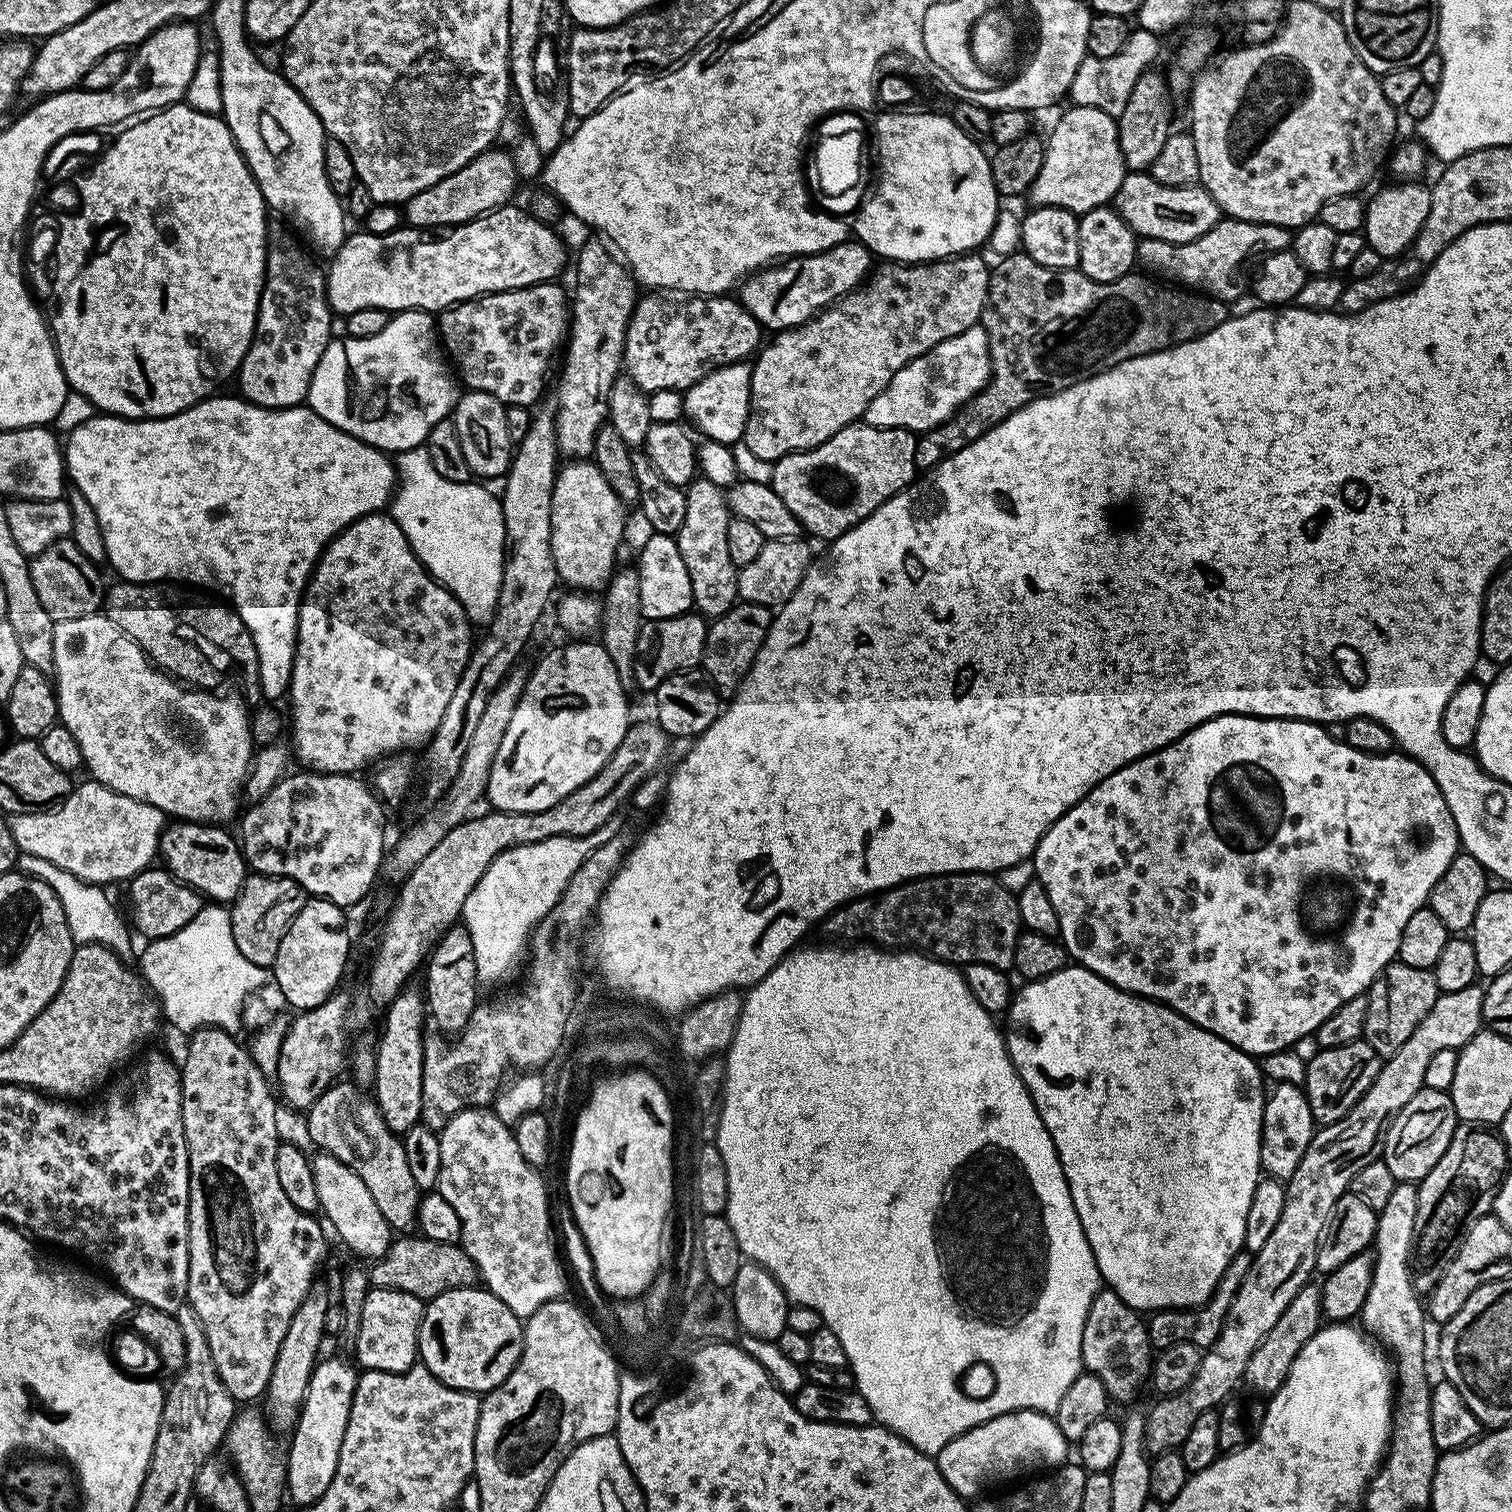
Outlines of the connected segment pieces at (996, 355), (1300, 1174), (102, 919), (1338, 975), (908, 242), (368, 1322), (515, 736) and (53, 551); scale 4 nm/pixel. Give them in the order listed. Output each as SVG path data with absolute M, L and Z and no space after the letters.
M1022 250L997 259L995 263L988 277L988 297L984 303L984 312L980 315L980 324L986 330L988 339L992 375L984 389L971 396L959 412L955 412L938 427L917 435L914 446L917 469L931 470L938 467L943 460L958 454L958 450L970 446L978 438L982 438L982 434L986 434L991 428L1010 418L1010 414L1025 408L1039 396L1052 396L1130 358L1161 352L1175 344L1185 344L1188 340L1194 340L1222 326L1222 322L1230 318L1229 305L1225 301L1209 299L1207 295L1192 290L1177 290L1167 283L1157 282L1148 274L1129 274L1114 282L1098 282L1075 268L1042 266Z
M1479 983L1471 984L1470 986L1466 986L1466 990L1454 990L1453 992L1441 992L1440 997L1436 999L1434 1002L1434 1006L1430 1010L1430 1014L1426 1014L1426 1018L1422 1018L1422 1022L1418 1022L1418 1030L1414 1030L1414 1034L1410 1034L1410 1038L1406 1038L1406 1042L1402 1042L1402 1046L1395 1052L1394 1055L1387 1057L1380 1065L1380 1073L1378 1074L1378 1078L1374 1078L1374 1082L1370 1086L1370 1090L1366 1090L1366 1094L1362 1094L1362 1098L1358 1101L1357 1104L1350 1110L1350 1114L1346 1114L1342 1119L1336 1124L1326 1124L1323 1125L1317 1131L1316 1135L1313 1136L1312 1141L1310 1142L1310 1146L1306 1150L1306 1154L1302 1154L1302 1162L1298 1162L1298 1170L1294 1170L1294 1174L1287 1180L1286 1182L1286 1191L1288 1193L1288 1197L1286 1198L1286 1202L1282 1206L1282 1218L1278 1218L1278 1226L1274 1226L1274 1231L1270 1233L1270 1238L1266 1238L1265 1244L1262 1245L1262 1250L1258 1250L1254 1253L1252 1257L1252 1265L1250 1266L1250 1270L1246 1274L1246 1278L1242 1282L1242 1286L1238 1290L1238 1294L1234 1298L1234 1302L1230 1306L1230 1314L1226 1314L1226 1322L1222 1326L1222 1334L1218 1334L1218 1338L1212 1343L1208 1349L1201 1355L1200 1361L1198 1362L1198 1370L1194 1370L1194 1378L1190 1378L1190 1382L1186 1382L1186 1386L1182 1386L1182 1390L1178 1390L1177 1392L1169 1392L1167 1394L1161 1395L1159 1397L1160 1401L1157 1402L1156 1405L1153 1406L1152 1409L1147 1409L1146 1415L1144 1417L1144 1447L1147 1449L1149 1453L1155 1454L1157 1452L1170 1452L1173 1450L1179 1450L1182 1445L1186 1442L1186 1434L1190 1434L1190 1426L1194 1426L1194 1422L1196 1419L1199 1418L1200 1415L1206 1414L1207 1412L1213 1411L1217 1406L1224 1403L1225 1400L1229 1399L1237 1391L1236 1383L1239 1385L1241 1381L1244 1379L1244 1371L1246 1370L1246 1362L1250 1362L1250 1354L1254 1354L1254 1350L1258 1350L1258 1346L1262 1342L1262 1338L1266 1338L1266 1334L1270 1334L1270 1329L1274 1326L1274 1322L1278 1322L1278 1318L1282 1318L1282 1310L1286 1310L1286 1306L1290 1306L1290 1301L1294 1299L1294 1294L1298 1294L1298 1290L1302 1290L1304 1285L1309 1283L1313 1279L1314 1273L1316 1272L1316 1251L1318 1250L1318 1246L1320 1245L1320 1237L1323 1236L1325 1228L1328 1227L1328 1219L1332 1216L1332 1211L1334 1210L1334 1206L1338 1202L1338 1198L1342 1198L1344 1193L1348 1191L1348 1187L1350 1186L1350 1182L1354 1178L1354 1174L1358 1174L1358 1170L1362 1170L1362 1166L1370 1166L1370 1162L1374 1162L1375 1160L1381 1159L1383 1150L1384 1150L1384 1139L1386 1138L1386 1134L1390 1130L1390 1126L1394 1122L1394 1118L1400 1111L1402 1110L1402 1106L1406 1106L1406 1102L1410 1102L1410 1098L1414 1098L1414 1094L1418 1094L1421 1088L1424 1087L1424 1079L1426 1078L1426 1065L1434 1059L1434 1054L1438 1054L1441 1050L1450 1050L1451 1048L1455 1048L1457 1050L1464 1047L1466 1042L1470 1042L1470 1038L1474 1038L1474 1034L1478 1031L1481 1031L1482 1028L1482 1021L1484 1019L1484 1015L1482 1014L1482 1002L1484 1001L1484 988L1481 987Z
M25 852L17 855L15 867L30 876L40 877L46 882L46 886L50 886L50 890L54 890L54 894L58 894L62 910L66 914L66 922L70 926L70 934L77 945L101 944L121 960L131 961L133 933L130 931L129 921L120 917L119 910L112 905L111 898L104 893L107 891L101 885L87 884L85 880L74 878L74 874L62 870L62 866L54 866L54 862L46 862L46 858L36 858L34 854Z
M1229 714L1216 716L1205 724L1191 728L1185 736L1178 738L1174 743L1167 744L1160 751L1151 752L1148 756L1139 756L1134 762L1122 766L1114 774L1110 774L1106 779L1094 785L1069 812L1064 812L1062 818L1058 818L1048 827L1046 834L1036 847L1034 863L1036 866L1035 879L1040 880L1042 886L1046 886L1046 894L1050 894L1050 902L1054 902L1054 910L1058 910L1059 939L1068 951L1069 957L1079 967L1088 968L1124 992L1167 1004L1175 1012L1182 1013L1190 1022L1218 1034L1218 1038L1230 1042L1246 1055L1253 1058L1263 1058L1275 1052L1291 1049L1303 1036L1311 1037L1316 1028L1322 1026L1322 1022L1326 1022L1326 1018L1330 1018L1330 1014L1334 1014L1334 1010L1338 1010L1338 1006L1342 1006L1342 1002L1367 993L1372 986L1372 981L1379 976L1385 966L1397 959L1402 929L1405 928L1406 922L1410 922L1410 914L1414 914L1414 910L1427 905L1428 896L1434 890L1434 882L1438 882L1438 878L1442 878L1446 866L1450 866L1450 862L1455 858L1459 848L1460 835L1456 832L1454 818L1450 814L1450 806L1446 806L1446 798L1442 798L1442 790L1438 790L1434 778L1411 756L1401 754L1396 750L1389 752L1386 756L1375 756L1374 754L1366 754L1362 750L1354 750L1349 744L1328 738L1324 725L1314 724L1311 720L1286 720L1267 716Z
M884 110L876 120L876 148L874 155L883 159L883 179L876 180L870 195L861 203L854 219L854 236L860 243L865 244L873 257L884 262L899 262L902 264L927 264L929 260L944 260L948 256L963 256L977 251L976 248L987 245L988 235L996 225L996 209L998 207L998 193L992 177L992 161L989 153L983 152L981 145L971 140L952 121L951 115L939 116L936 112L908 112L912 110Z
M372 1288L362 1305L362 1322L358 1326L358 1342L354 1360L361 1369L373 1372L404 1372L418 1360L418 1330L424 1317L425 1301L414 1294L389 1288Z
M593 642L593 644L564 644L561 648L552 648L536 664L532 676L527 677L524 685L524 693L514 710L514 718L510 718L510 726L506 726L506 734L502 734L502 744L498 746L498 752L494 754L494 762L490 766L490 776L488 778L488 788L486 800L495 811L498 812L537 812L538 810L550 810L554 802L562 802L566 794L574 794L578 786L590 782L606 766L606 762L618 750L622 738L628 733L630 717L628 717L628 700L624 697L626 686L618 678L618 670L614 670L614 662L610 662L610 654L606 654L603 644Z
M70 538L54 542L30 560L30 578L34 582L34 591L38 593L38 602L42 602L46 614L50 614L54 621L86 618L101 611L106 583L100 577L100 571Z

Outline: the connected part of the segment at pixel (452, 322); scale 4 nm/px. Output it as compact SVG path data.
M545 282L532 284L529 288L515 288L513 292L487 292L485 296L453 304L451 308L439 313L438 335L442 347L450 357L462 384L464 379L465 389L489 392L505 406L517 404L528 408L541 399L539 396L543 394L544 383L548 380L552 355L559 348L561 351L570 332L570 296L558 285L556 282Z

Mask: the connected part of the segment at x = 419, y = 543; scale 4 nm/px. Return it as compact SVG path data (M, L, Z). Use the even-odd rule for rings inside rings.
M427 447L395 453L398 487L390 501L392 520L406 534L414 554L464 607L473 625L487 625L496 613L504 573L504 505L480 482L449 482L430 463Z

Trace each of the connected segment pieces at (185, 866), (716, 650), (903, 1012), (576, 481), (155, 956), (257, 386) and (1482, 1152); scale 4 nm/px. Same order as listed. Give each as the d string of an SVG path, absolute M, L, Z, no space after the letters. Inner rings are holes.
M208 822L169 823L160 836L159 855L162 857L162 860L164 856L162 864L167 871L171 872L182 883L189 884L201 896L212 902L231 902L236 899L236 895L238 895L240 888L245 882L246 865L237 837L233 833L231 836L230 833L223 832L220 828L223 827L213 826Z
M737 602L726 614L715 617L709 623L702 670L721 698L731 698L739 690L744 675L752 668L754 658L770 630L773 615L773 609L761 604Z
M860 942L860 943L857 943L857 944L856 944L856 945L855 945L855 946L844 946L844 947L848 947L848 948L804 948L804 947L805 947L805 946L800 946L800 947L797 947L797 948L796 948L796 949L795 949L795 950L793 950L793 951L791 951L791 952L789 952L789 953L788 953L788 955L787 955L787 956L785 956L785 957L784 957L784 959L782 959L782 960L779 960L779 961L778 961L778 963L776 963L776 964L775 964L775 966L774 966L774 967L773 967L773 968L772 968L772 969L771 969L771 970L770 970L770 974L766 974L766 978L762 978L762 979L761 979L761 980L759 980L759 981L758 981L758 983L756 983L756 984L753 984L753 985L751 985L751 987L749 987L749 988L748 988L748 989L747 989L747 992L746 992L746 995L745 995L745 996L744 996L744 1005L743 1005L743 1006L742 1006L742 1014L741 1014L741 1015L740 1015L740 1021L739 1021L739 1022L738 1022L738 1026L737 1026L737 1027L736 1027L736 1033L735 1033L735 1034L734 1034L734 1038L733 1038L733 1039L732 1039L732 1044L731 1044L731 1045L730 1045L730 1046L729 1046L729 1047L728 1047L728 1051L727 1051L727 1053L726 1053L726 1063L725 1063L725 1065L724 1065L724 1105L723 1105L723 1106L722 1106L722 1114L721 1114L721 1115L720 1115L720 1125L719 1125L719 1126L718 1126L718 1134L717 1134L717 1135L716 1135L716 1138L715 1138L715 1141L714 1141L714 1143L715 1143L715 1146L716 1146L716 1148L717 1148L717 1149L718 1149L718 1150L719 1150L719 1151L720 1151L720 1153L721 1153L721 1154L722 1154L722 1162L723 1162L723 1163L724 1163L724 1165L725 1165L725 1166L726 1166L726 1178L727 1178L727 1179L728 1179L728 1210L727 1210L727 1213L726 1213L726 1215L727 1215L727 1218L728 1218L728 1221L729 1221L729 1222L730 1222L730 1230L734 1230L734 1238L738 1238L738 1246L739 1246L739 1247L740 1247L740 1248L741 1248L741 1250L743 1250L743 1251L744 1251L744 1254L745 1254L745 1257L747 1257L747 1259L748 1259L748 1260L749 1260L749 1261L751 1261L751 1263L753 1263L753 1264L761 1264L761 1266L763 1266L763 1267L764 1267L764 1269L765 1269L765 1270L766 1270L766 1271L768 1271L768 1273L769 1273L769 1274L770 1274L770 1275L771 1275L771 1276L772 1276L772 1277L774 1277L774 1278L775 1278L775 1280L776 1280L776 1281L777 1281L777 1282L778 1282L778 1286L782 1286L782 1290L783 1290L783 1291L784 1291L784 1292L785 1292L785 1293L786 1293L786 1294L787 1294L787 1296L788 1296L788 1299L789 1299L789 1301L791 1301L791 1303L792 1303L792 1304L793 1304L793 1305L796 1305L796 1306L802 1306L802 1307L806 1307L806 1308L809 1308L809 1309L810 1309L810 1310L814 1310L814 1311L817 1311L817 1312L818 1312L818 1314L820 1314L820 1315L821 1315L821 1322L822 1322L822 1324L823 1324L823 1327L825 1327L825 1328L829 1328L829 1329L830 1329L830 1330L834 1330L834 1334L838 1334L838 1338L839 1338L839 1340L840 1340L840 1341L842 1341L842 1346L843 1346L843 1347L844 1347L844 1349L846 1349L846 1358L847 1358L847 1359L848 1359L848 1368L849 1368L849 1369L850 1369L850 1371L851 1371L851 1373L852 1373L852 1375L853 1375L853 1377L854 1377L854 1388L855 1388L855 1391L857 1391L857 1392L860 1392L860 1393L861 1393L861 1394L862 1394L862 1398L866 1398L866 1402L870 1402L870 1410L871 1410L871 1411L872 1411L872 1418L873 1418L873 1421L875 1421L875 1423L877 1423L877 1424L879 1424L879 1425L881 1425L881 1426L883 1426L883 1427L886 1427L886 1428L888 1428L888 1429L889 1429L889 1430L890 1430L890 1431L891 1431L891 1432L897 1432L897 1434L898 1434L898 1435L899 1435L899 1436L901 1436L901 1437L902 1437L902 1438L903 1438L903 1440L905 1440L905 1442L907 1442L907 1444L909 1444L909 1445L910 1445L910 1446L914 1446L914 1447L915 1447L915 1448L917 1448L917 1449L918 1449L918 1450L919 1450L919 1452L925 1452L925 1453L926 1453L926 1455L928 1455L928 1456L930 1456L930 1457L933 1457L933 1458L934 1458L934 1457L936 1457L936 1455L937 1455L937 1454L939 1454L939 1453L940 1453L940 1451L941 1451L941 1450L942 1450L942 1446L946 1446L946 1442L950 1442L950 1441L951 1441L951 1440L953 1440L953 1439L954 1439L954 1438L958 1438L958 1437L959 1437L959 1436L961 1436L961 1435L962 1435L962 1434L966 1434L966 1430L970 1430L970 1429L971 1429L971 1428L973 1428L973 1427L974 1427L974 1426L978 1426L978 1425L979 1425L979 1424L981 1424L981 1423L982 1423L982 1422L990 1422L990 1418L998 1418L998 1417L999 1417L999 1416L1001 1416L1001 1415L1002 1415L1002 1414L1006 1414L1006 1413L1007 1413L1007 1412L1021 1412L1021 1411L1022 1411L1022 1410L1026 1410L1026 1409L1027 1409L1027 1408L1029 1408L1029 1410L1030 1410L1030 1411L1032 1411L1032 1412L1046 1412L1046 1413L1049 1413L1049 1414L1055 1414L1055 1413L1056 1413L1056 1411L1057 1411L1057 1410L1058 1410L1058 1402L1062 1402L1062 1397L1063 1397L1063 1396L1064 1396L1064 1395L1065 1395L1065 1394L1066 1394L1066 1390L1067 1390L1067 1388L1069 1388L1069 1387L1070 1387L1070 1382L1074 1382L1074 1378L1078 1378L1078 1377L1079 1377L1079 1376L1080 1376L1080 1374L1081 1374L1081 1371L1082 1371L1082 1369L1083 1369L1083 1368L1084 1368L1084 1363L1083 1363L1083 1362L1082 1362L1082 1326L1086 1326L1086 1314L1087 1314L1087 1313L1088 1313L1088 1311L1089 1311L1089 1310L1090 1310L1090 1302L1094 1302L1094 1298L1095 1298L1095 1297L1096 1297L1096 1294L1097 1294L1097 1292L1099 1292L1099 1291L1101 1291L1101 1288L1102 1288L1102 1281L1101 1281L1101 1278L1100 1278L1100 1271L1099 1271L1099 1270L1098 1270L1098 1266L1097 1266L1097 1265L1096 1265L1096 1259L1095 1259L1095 1258L1094 1258L1094 1254L1093 1254L1093 1253L1092 1253L1092 1251L1091 1251L1091 1250L1090 1250L1090 1242L1089 1242L1089 1241L1088 1241L1088 1239L1087 1239L1087 1238L1086 1238L1086 1234L1085 1234L1085 1233L1084 1233L1084 1231L1083 1231L1083 1230L1082 1230L1082 1222L1078 1222L1078 1210L1074 1210L1074 1202L1073 1202L1073 1201L1072 1201L1072 1199L1071 1199L1071 1198L1070 1198L1070 1186L1066 1186L1066 1174L1062 1174L1062 1162L1058 1162L1058 1150L1054 1150L1054 1142L1053 1142L1053 1141L1052 1141L1052 1139L1051 1139L1051 1138L1050 1138L1050 1130L1046 1130L1046 1126L1045 1126L1045 1125L1044 1125L1044 1123L1043 1123L1043 1122L1042 1122L1042 1118L1041 1118L1041 1117L1040 1117L1040 1115L1039 1115L1039 1114L1038 1114L1038 1110L1037 1110L1037 1109L1036 1109L1036 1107L1035 1107L1035 1106L1034 1106L1034 1102L1033 1102L1033 1101L1032 1101L1032 1099L1031 1099L1031 1098L1030 1098L1030 1094L1029 1094L1029 1093L1028 1093L1028 1091L1027 1091L1027 1090L1026 1090L1026 1086L1025 1086L1025 1085L1024 1085L1024 1083L1023 1083L1023 1082L1022 1082L1022 1078L1021 1078L1021 1077L1020 1077L1020 1075L1019 1075L1019 1074L1018 1074L1018 1070L1017 1070L1017 1069L1016 1069L1016 1067L1015 1067L1015 1066L1014 1066L1014 1062L1013 1062L1013 1061L1012 1061L1012 1059L1011 1059L1011 1058L1010 1058L1010 1054L1009 1054L1009 1053L1008 1053L1008 1046L1007 1046L1007 1043L1006 1043L1006 1036L1005 1036L1005 1033L1004 1033L1004 1032L1003 1032L1003 1031L1001 1031L1001 1029L1000 1029L1000 1032L999 1032L999 1030L998 1030L998 1029L996 1029L996 1024L997 1024L997 1021L996 1021L996 1020L995 1020L995 1019L994 1019L994 1018L993 1018L993 1017L992 1017L992 1015L991 1015L991 1014L990 1014L990 1013L989 1013L989 1012L987 1012L987 1011L986 1011L986 1010L982 1010L982 1006L978 1006L978 998L974 998L974 994L970 994L970 986L966 986L966 982L965 982L965 981L964 981L964 973L963 973L963 971L961 971L961 969L960 969L960 968L959 968L959 967L956 967L956 966L953 966L953 965L951 965L951 964L945 964L945 963L944 963L944 961L942 961L942 960L938 960L938 959L936 959L936 957L935 957L935 956L933 956L933 955L931 955L931 954L925 954L925 953L924 953L924 952L923 952L923 951L920 951L920 950L889 950L889 949L887 949L887 948L885 948L885 947L883 947L883 946L869 946L869 945L868 945L868 944L867 944L867 943L864 943L864 942Z
M572 458L565 464L568 465L559 469L550 502L550 550L554 554L556 575L563 583L565 580L569 584L569 589L596 594L608 587L617 567L616 551L624 536L626 505L620 501L618 494L614 494L614 490L610 490L610 482L606 482L602 470L591 459Z
M205 906L201 908L198 914L194 914L194 918L190 918L190 922L186 926L182 926L182 930L178 930L174 934L170 934L161 940L154 940L145 943L144 953L140 956L140 968L138 967L139 975L142 977L145 985L150 989L151 995L155 997L160 1006L163 1019L168 1020L183 1034L191 1034L197 1028L220 1028L223 1032L233 1034L241 1031L241 1020L243 1018L243 1006L247 1000L261 991L263 984L270 980L269 969L262 966L254 966L254 962L250 962L250 958L245 958L242 955L242 950L238 950L238 945L234 943L234 934L232 933L232 917L229 909L224 906Z
M269 219L264 285L260 291L256 329L238 369L239 395L263 408L294 408L307 401L314 370L326 350L328 341L334 336L334 313L328 305L325 269L319 268L308 257L307 250L296 241L295 235L297 236L297 233L283 219Z
M1457 1123L1454 1138L1450 1146L1446 1146L1446 1154L1438 1158L1438 1166L1426 1174L1424 1180L1419 1181L1416 1193L1418 1194L1418 1218L1416 1219L1416 1243L1412 1254L1412 1285L1421 1294L1432 1291L1434 1285L1446 1274L1446 1266L1458 1254L1466 1234L1470 1234L1470 1226L1478 1222L1478 1218L1489 1215L1493 1211L1496 1194L1500 1191L1502 1173L1510 1160L1510 1153L1504 1148L1499 1135L1495 1131L1475 1124Z

